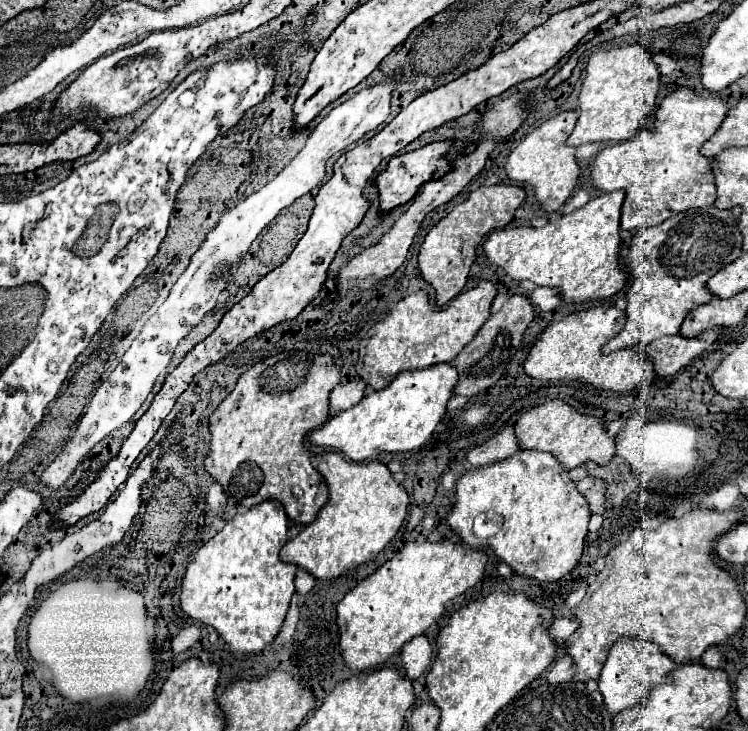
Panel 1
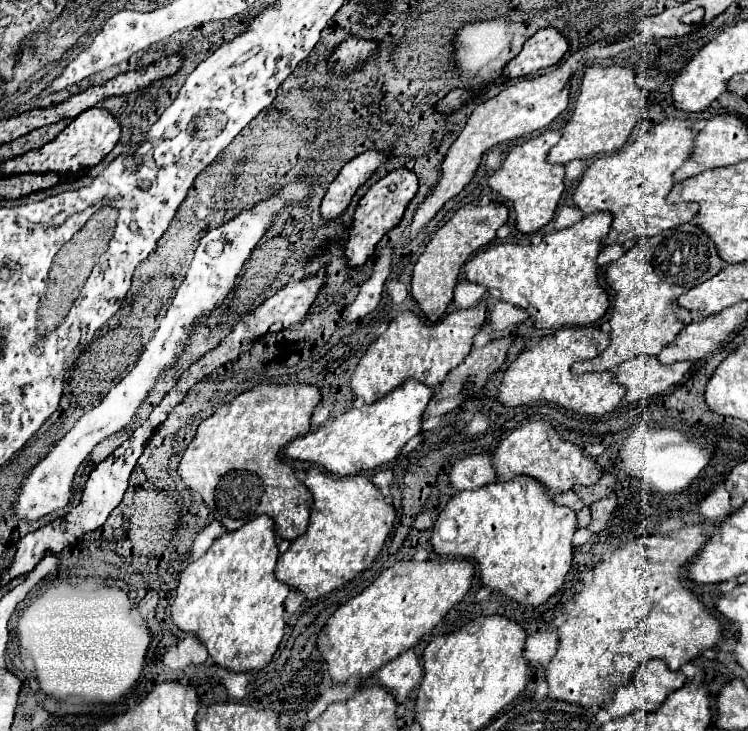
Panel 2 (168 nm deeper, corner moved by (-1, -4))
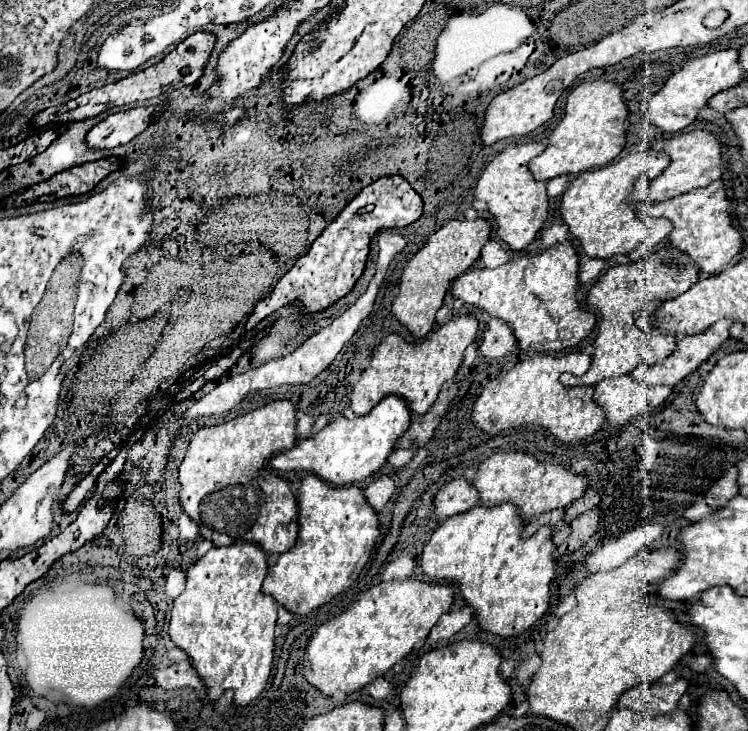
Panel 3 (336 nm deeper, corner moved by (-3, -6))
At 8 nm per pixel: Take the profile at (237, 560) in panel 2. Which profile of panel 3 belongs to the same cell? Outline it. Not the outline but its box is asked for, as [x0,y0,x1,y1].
[169,542,277,708]

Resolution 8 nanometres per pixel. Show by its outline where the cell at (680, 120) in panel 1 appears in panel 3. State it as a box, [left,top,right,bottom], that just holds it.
[561,152,669,258]

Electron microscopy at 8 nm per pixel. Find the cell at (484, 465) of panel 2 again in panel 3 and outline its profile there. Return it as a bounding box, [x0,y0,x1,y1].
[433,478,479,524]

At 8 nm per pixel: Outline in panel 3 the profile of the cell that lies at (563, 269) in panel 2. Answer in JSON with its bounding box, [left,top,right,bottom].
[455,240,595,352]

